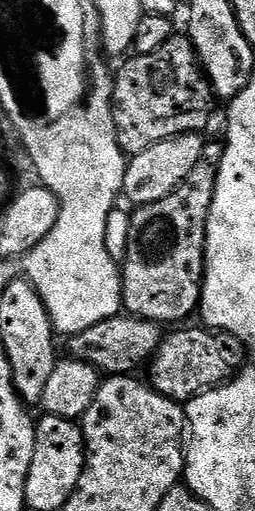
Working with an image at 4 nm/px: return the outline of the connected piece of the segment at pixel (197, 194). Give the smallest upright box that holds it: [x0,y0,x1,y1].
[121,141,224,324]

